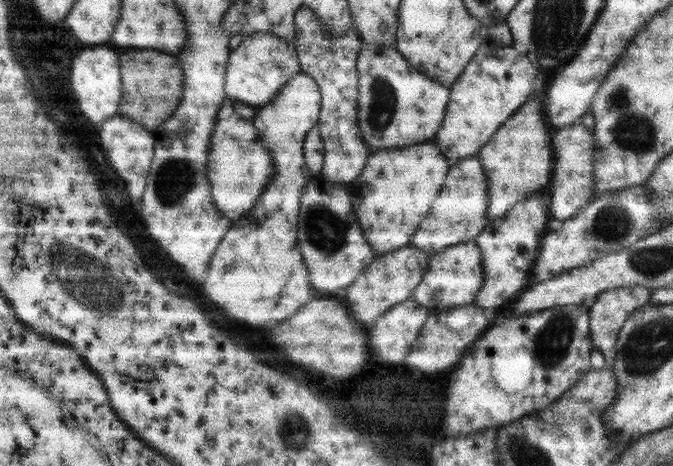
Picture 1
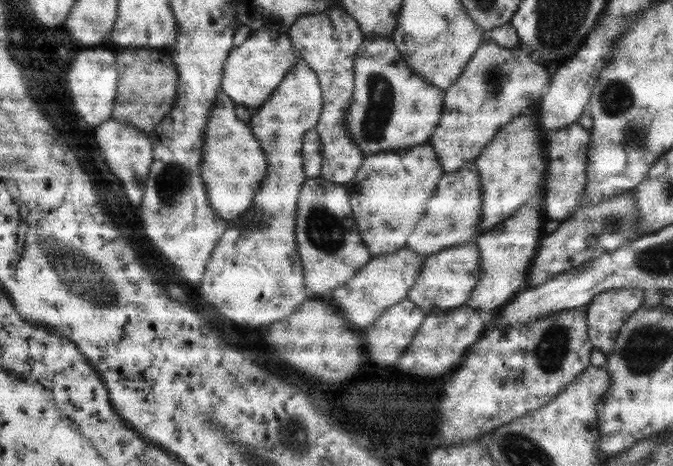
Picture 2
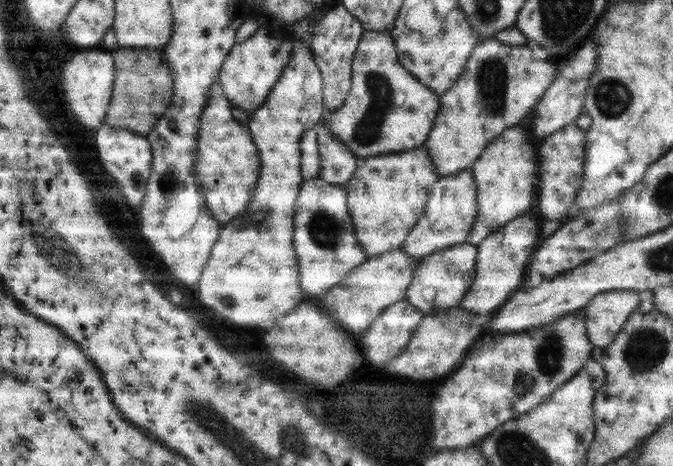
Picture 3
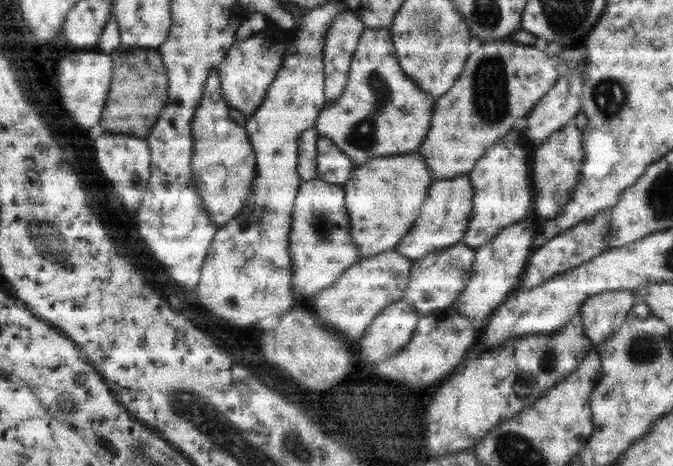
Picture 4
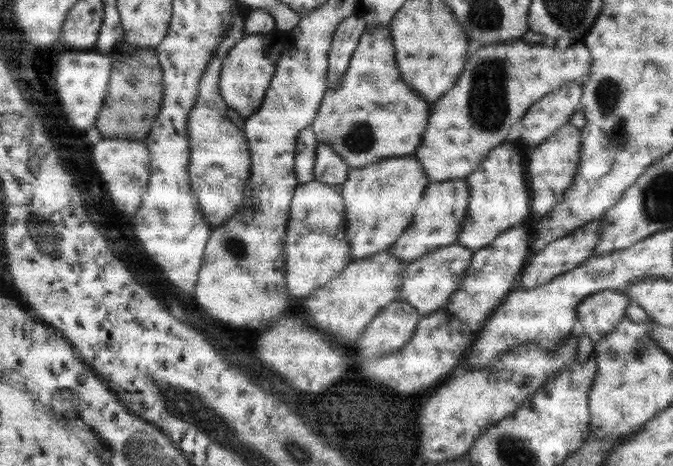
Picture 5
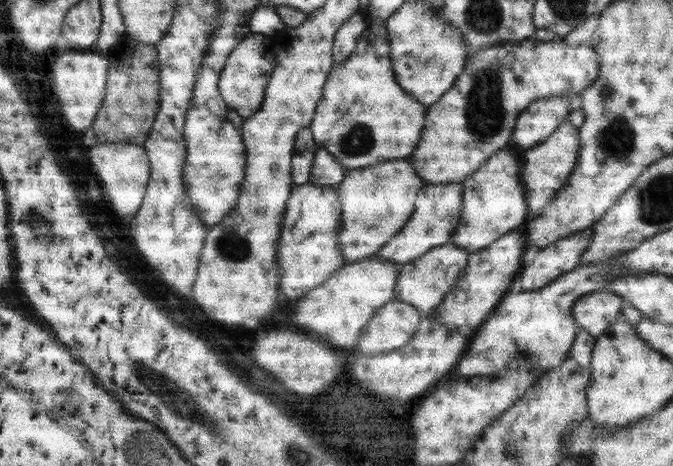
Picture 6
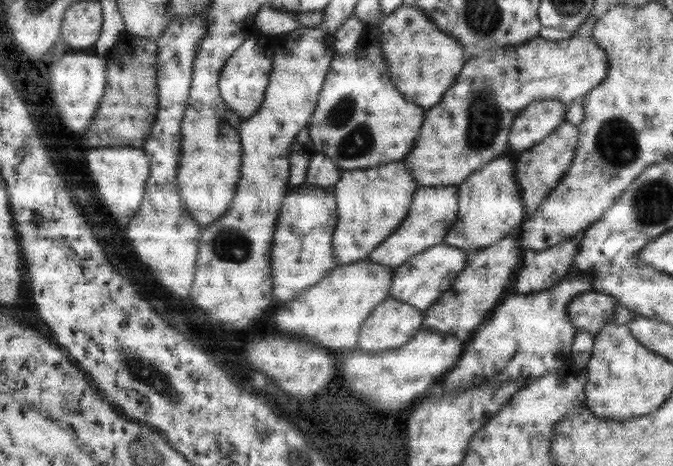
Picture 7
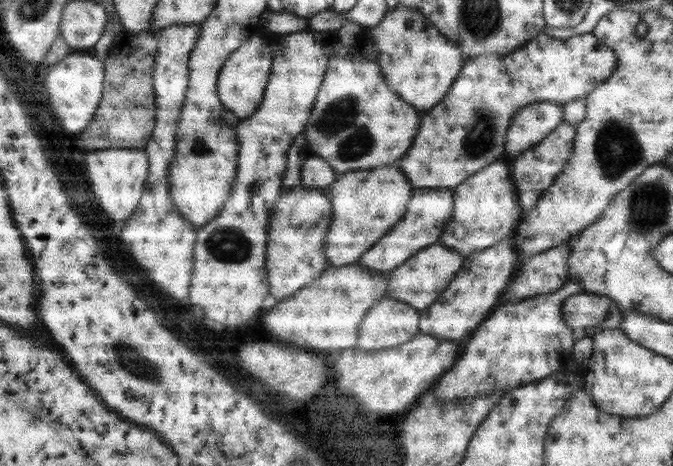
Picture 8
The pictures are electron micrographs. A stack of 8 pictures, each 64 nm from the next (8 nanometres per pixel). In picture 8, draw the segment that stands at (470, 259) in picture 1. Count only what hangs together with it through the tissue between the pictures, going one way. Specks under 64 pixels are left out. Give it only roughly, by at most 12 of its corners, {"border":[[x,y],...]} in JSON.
{"border":[[439,242],[387,273],[385,296],[418,311],[461,268]]}

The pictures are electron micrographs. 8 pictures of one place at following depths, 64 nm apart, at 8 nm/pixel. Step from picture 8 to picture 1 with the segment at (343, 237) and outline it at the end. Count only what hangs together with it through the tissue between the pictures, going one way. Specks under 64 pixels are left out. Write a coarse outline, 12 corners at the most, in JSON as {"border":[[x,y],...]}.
{"border":[[435,142],[371,150],[343,186],[375,254],[408,245],[447,162]]}

